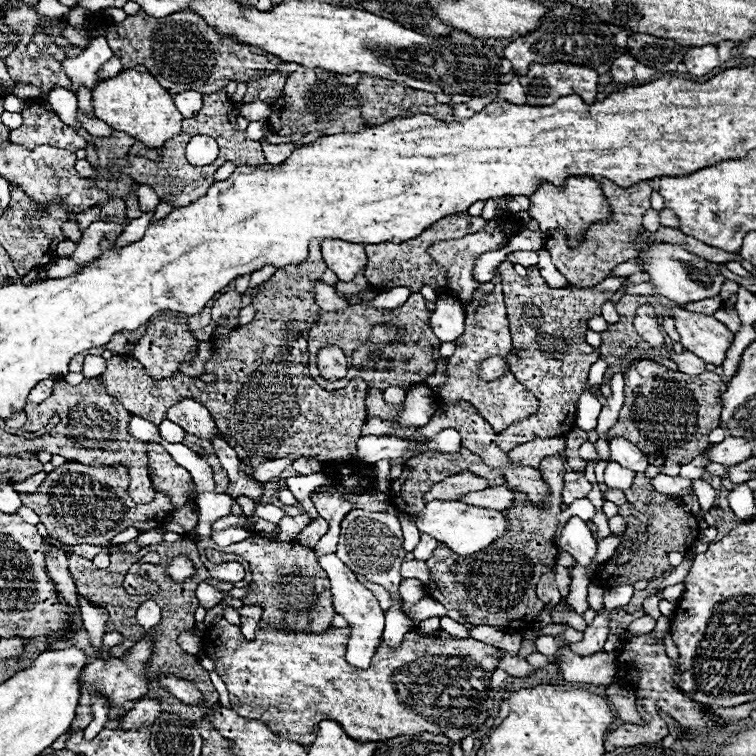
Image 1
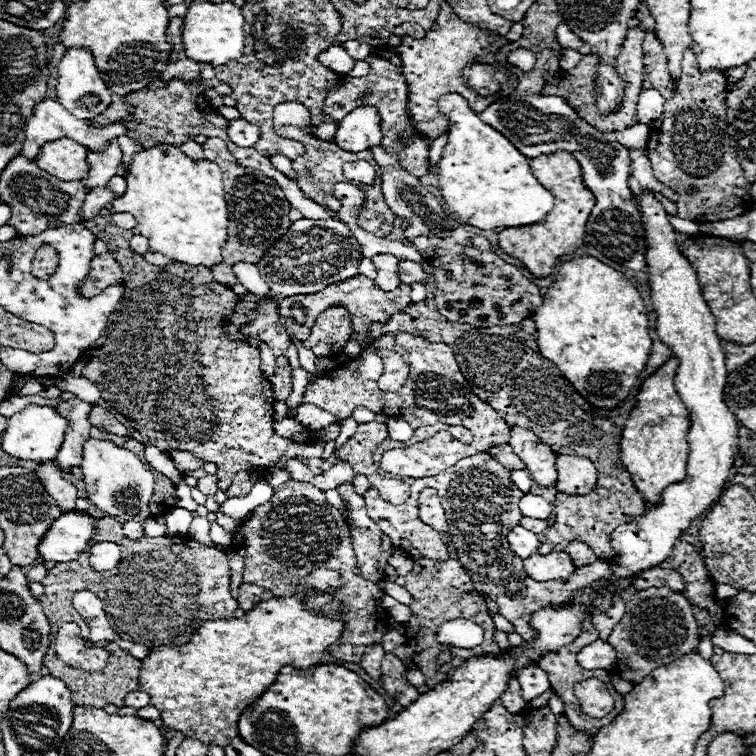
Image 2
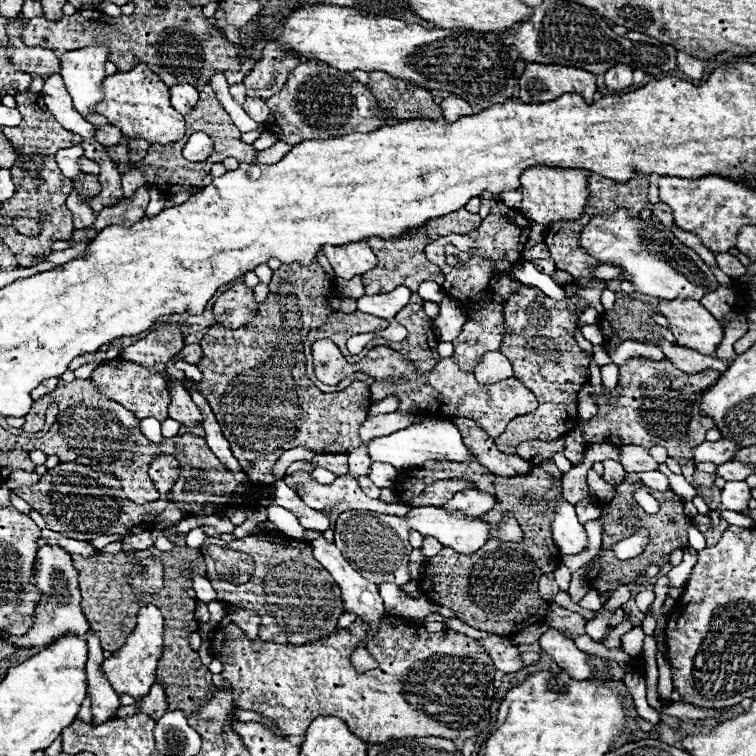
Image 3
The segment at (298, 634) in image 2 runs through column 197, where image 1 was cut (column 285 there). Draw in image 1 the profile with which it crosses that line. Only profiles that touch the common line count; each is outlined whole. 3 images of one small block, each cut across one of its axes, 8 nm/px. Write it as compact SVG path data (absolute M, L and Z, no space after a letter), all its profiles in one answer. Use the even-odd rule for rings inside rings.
M220 620L216 626L212 626L206 634L204 634L204 654L208 658L212 658L216 662L216 672L218 676L226 682L228 686L228 692L230 692L230 702L232 702L232 710L238 712L240 716L244 718L256 718L256 720L262 720L262 722L272 722L268 724L270 730L286 740L294 740L294 742L300 742L300 744L310 744L314 740L314 730L318 726L318 722L322 720L334 720L334 722L340 722L340 726L344 728L344 732L354 738L354 740L360 740L360 742L378 742L378 740L388 740L388 738L394 738L394 736L402 736L402 734L422 734L422 732L430 732L430 734L444 734L446 738L450 738L452 742L460 742L464 740L468 734L476 732L488 718L488 708L486 708L486 702L490 698L490 678L492 678L492 672L496 670L498 666L498 654L500 650L494 648L494 646L488 646L484 642L478 642L478 640L470 640L470 638L452 638L448 632L444 630L436 630L432 634L424 634L420 628L414 628L410 630L404 640L400 642L398 648L390 648L384 640L380 642L378 650L376 650L376 656L374 656L374 662L368 670L358 670L354 666L350 666L344 658L346 654L346 646L348 646L348 640L350 640L350 628L330 628L322 634L312 634L312 632L290 632L290 630L276 630L276 628L258 628L256 632L256 638L254 640L246 640L240 632L238 626L234 624L228 624L226 620Z

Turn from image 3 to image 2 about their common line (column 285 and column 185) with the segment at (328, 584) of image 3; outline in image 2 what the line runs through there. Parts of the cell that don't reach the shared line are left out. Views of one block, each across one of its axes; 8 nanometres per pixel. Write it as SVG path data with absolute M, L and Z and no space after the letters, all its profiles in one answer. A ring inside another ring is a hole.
M112 516L94 518L94 526L100 530L100 536L96 538L114 540L120 546L122 560L114 570L108 570L108 572L96 572L84 556L72 562L58 562L52 570L48 570L48 576L42 580L44 594L38 596L38 600L52 628L62 626L64 622L76 622L78 626L84 624L84 618L78 612L74 612L74 606L72 606L72 596L74 592L80 592L80 590L90 590L98 594L116 630L130 636L128 640L132 642L138 642L138 644L146 642L150 648L160 644L166 644L166 646L186 644L188 642L186 636L192 636L196 628L202 624L194 620L222 620L222 618L234 616L234 610L238 608L238 604L230 596L230 566L228 566L226 552L194 542L190 536L172 536L172 538L160 536L160 538L144 538L140 542L132 542L122 534L122 524Z

